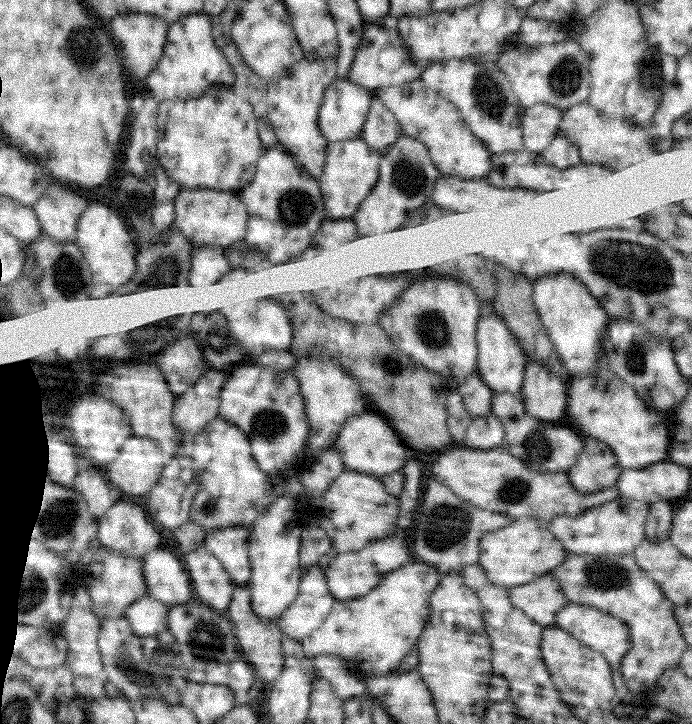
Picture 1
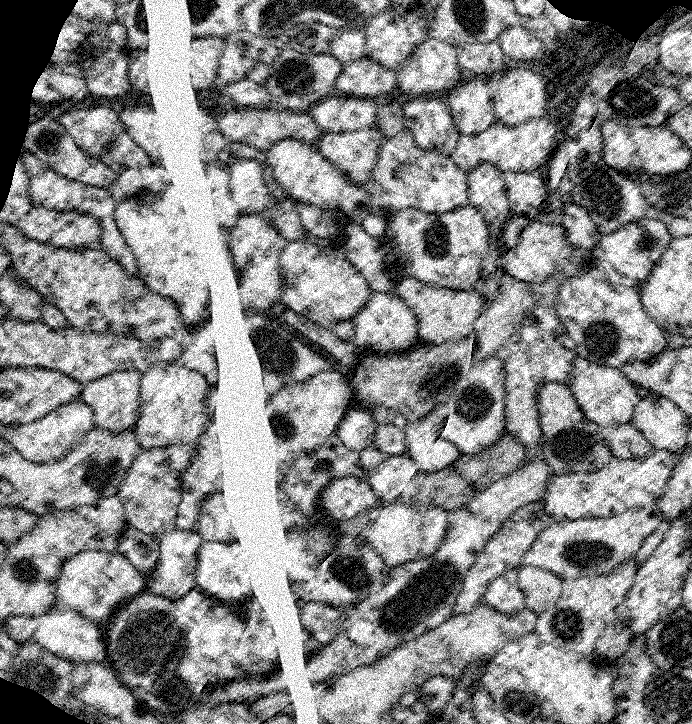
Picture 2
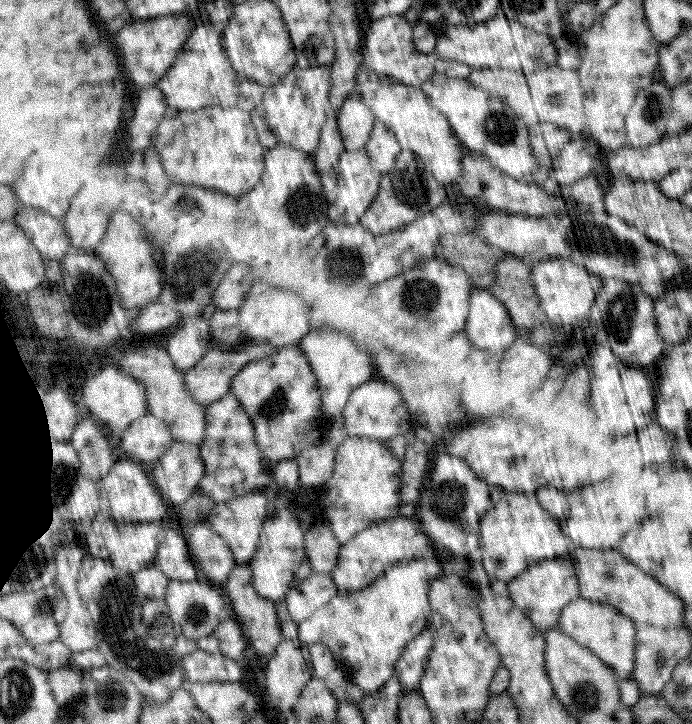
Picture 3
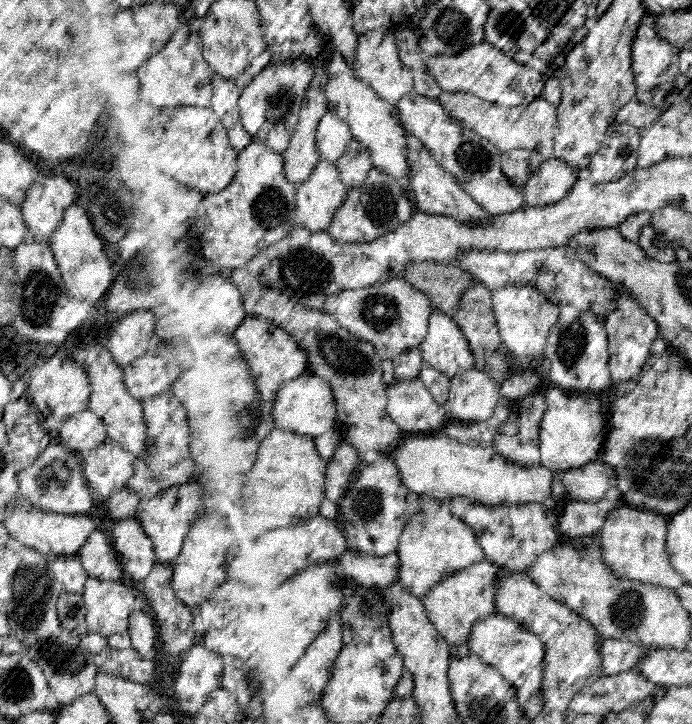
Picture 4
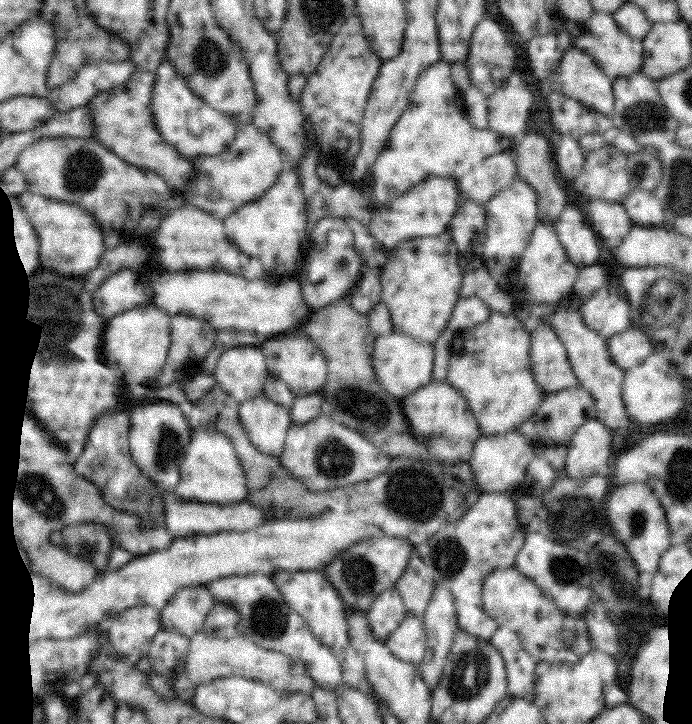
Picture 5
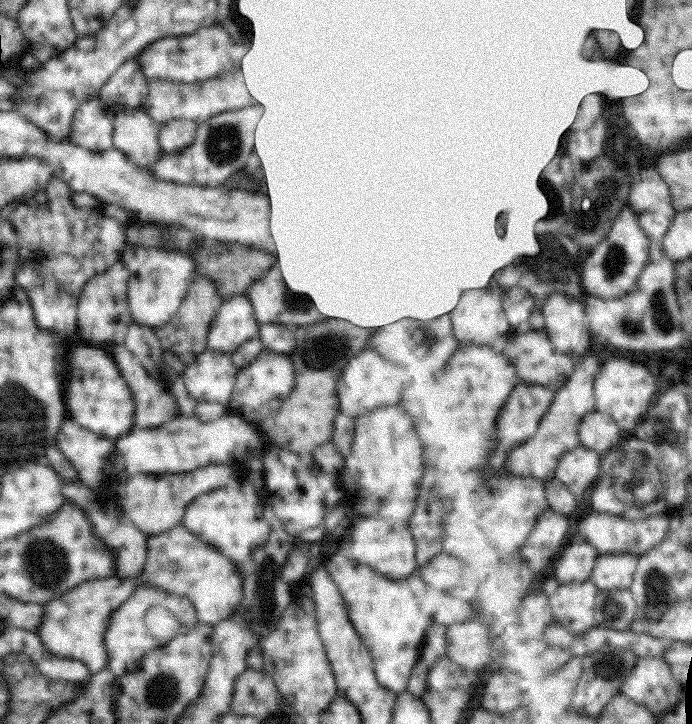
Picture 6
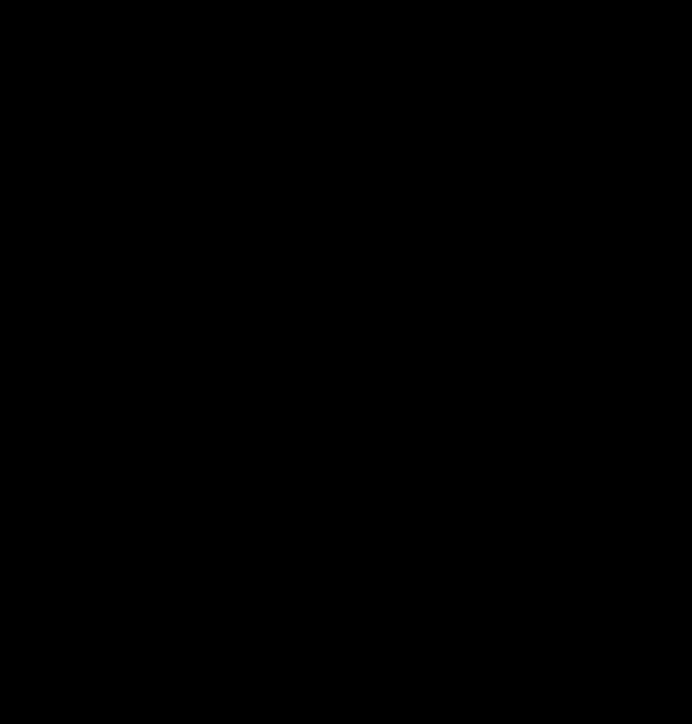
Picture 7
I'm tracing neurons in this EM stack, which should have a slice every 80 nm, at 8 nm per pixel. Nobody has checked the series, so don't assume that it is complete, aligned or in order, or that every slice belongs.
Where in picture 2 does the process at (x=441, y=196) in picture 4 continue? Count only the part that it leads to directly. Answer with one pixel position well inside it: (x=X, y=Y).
(x=504, y=551)

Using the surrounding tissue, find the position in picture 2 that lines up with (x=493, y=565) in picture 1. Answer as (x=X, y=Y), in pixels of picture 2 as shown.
(x=172, y=373)

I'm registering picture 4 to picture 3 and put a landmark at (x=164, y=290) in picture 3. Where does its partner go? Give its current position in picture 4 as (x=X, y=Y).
(x=108, y=287)

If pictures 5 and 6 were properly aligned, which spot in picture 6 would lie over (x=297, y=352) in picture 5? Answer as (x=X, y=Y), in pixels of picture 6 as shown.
(x=266, y=397)

